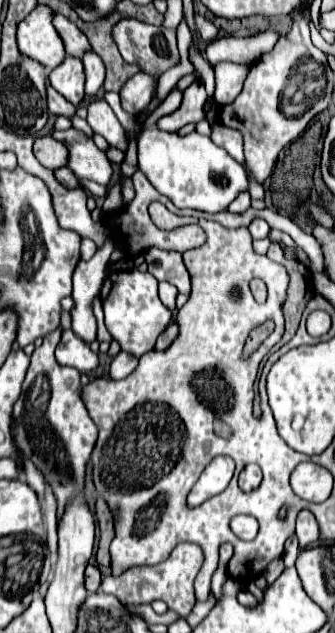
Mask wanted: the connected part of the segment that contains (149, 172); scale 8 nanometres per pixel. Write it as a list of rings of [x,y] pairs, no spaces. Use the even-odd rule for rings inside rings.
[[[106,92],[104,94],[104,100],[110,104],[112,110],[116,110],[114,114],[126,131],[128,140],[136,139],[138,168],[146,174],[146,178],[150,180],[150,184],[160,194],[164,194],[166,198],[170,198],[170,202],[176,208],[194,208],[194,210],[202,210],[202,212],[210,212],[210,214],[222,212],[236,198],[238,192],[242,192],[242,190],[248,188],[248,180],[246,180],[244,168],[230,154],[226,154],[220,146],[216,146],[208,136],[200,136],[200,134],[192,132],[192,134],[180,138],[174,132],[170,134],[170,132],[156,130],[155,122],[152,122],[152,126],[144,127],[136,122],[136,115],[128,114],[120,108],[120,96],[116,92]]]

